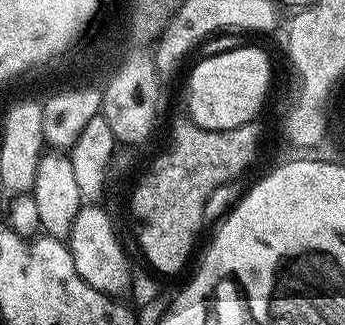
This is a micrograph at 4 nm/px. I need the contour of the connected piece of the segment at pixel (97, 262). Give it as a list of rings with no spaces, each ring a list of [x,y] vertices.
[[[85,203],[78,210],[66,243],[70,247],[77,274],[90,287],[111,296],[121,295],[120,292],[125,293],[131,287],[132,271],[130,272],[128,256],[109,214],[98,207],[97,203]]]

